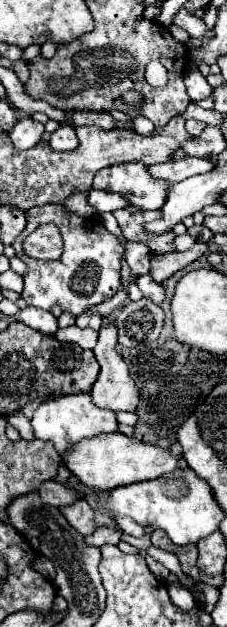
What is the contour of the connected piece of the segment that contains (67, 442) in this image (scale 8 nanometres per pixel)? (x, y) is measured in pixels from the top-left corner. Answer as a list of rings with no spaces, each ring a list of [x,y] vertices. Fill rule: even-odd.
[[[78,393],[78,395],[66,395],[66,397],[58,397],[58,399],[50,399],[46,403],[42,403],[32,417],[32,427],[34,427],[34,435],[36,439],[42,441],[50,441],[54,445],[54,449],[58,451],[58,455],[68,453],[78,441],[86,439],[86,437],[96,437],[100,433],[114,433],[116,431],[116,415],[114,411],[104,411],[98,409],[88,393]]]

